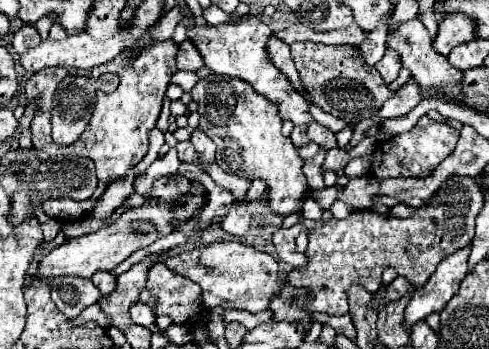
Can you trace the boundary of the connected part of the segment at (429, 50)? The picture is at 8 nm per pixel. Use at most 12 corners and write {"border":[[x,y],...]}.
{"border":[[419,19],[387,37],[425,91],[455,95],[463,71],[435,53]]}

